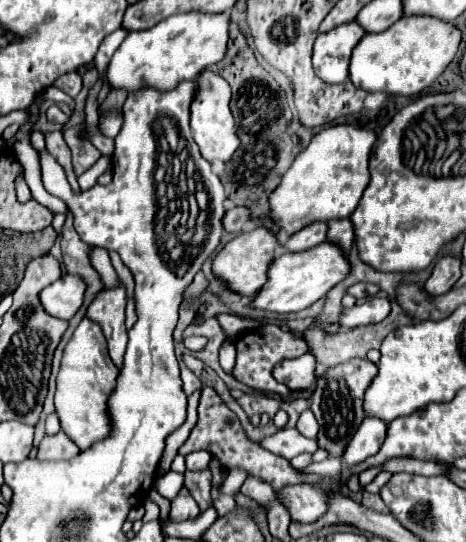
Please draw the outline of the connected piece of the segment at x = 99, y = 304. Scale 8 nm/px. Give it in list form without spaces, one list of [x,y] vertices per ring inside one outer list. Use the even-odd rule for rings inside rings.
[[[119,285],[115,289],[103,289],[95,301],[91,303],[87,317],[95,321],[105,339],[109,357],[117,369],[123,367],[123,355],[127,347],[127,329],[125,329],[125,287]]]

